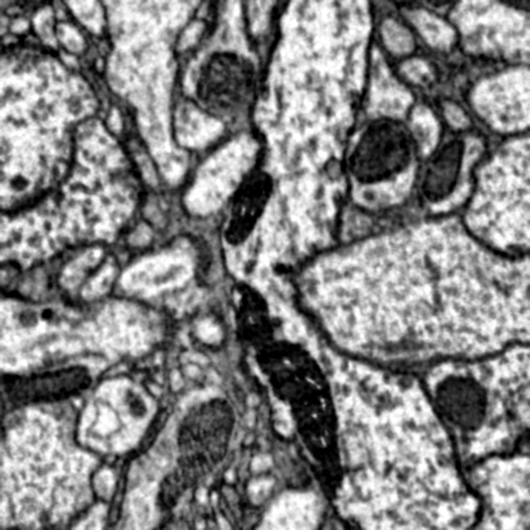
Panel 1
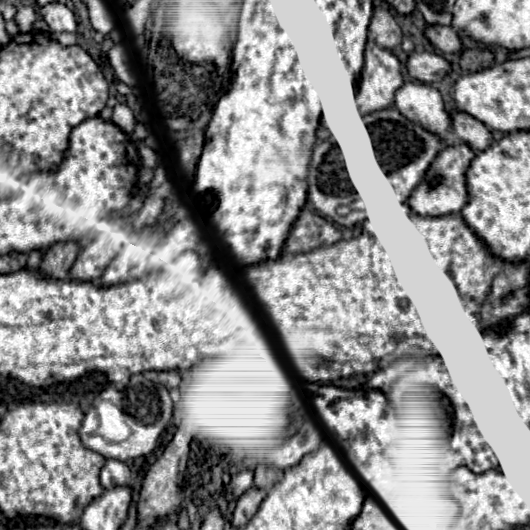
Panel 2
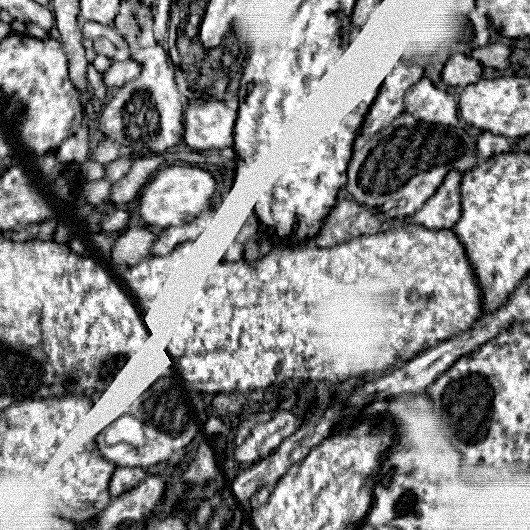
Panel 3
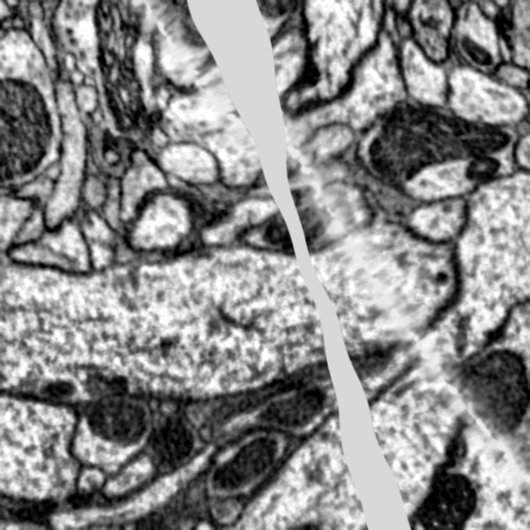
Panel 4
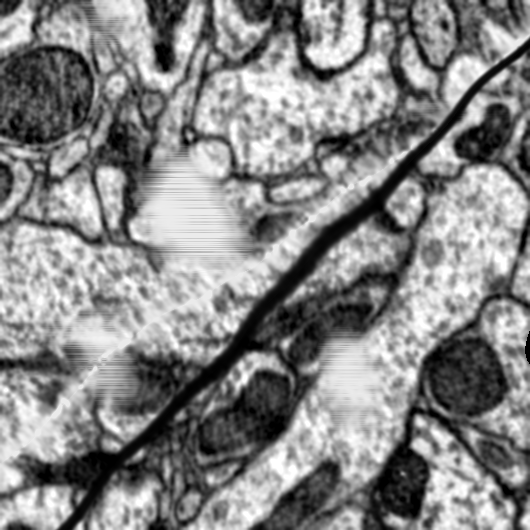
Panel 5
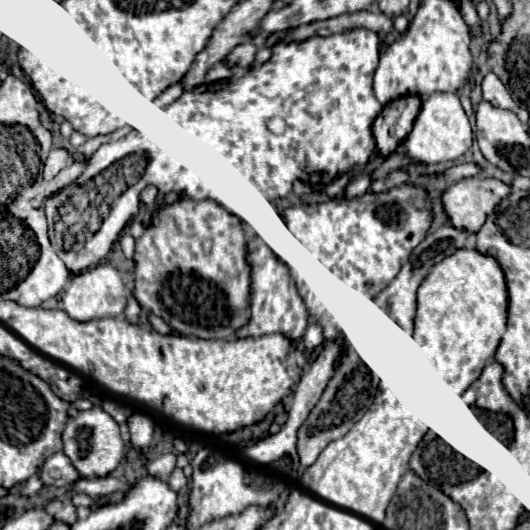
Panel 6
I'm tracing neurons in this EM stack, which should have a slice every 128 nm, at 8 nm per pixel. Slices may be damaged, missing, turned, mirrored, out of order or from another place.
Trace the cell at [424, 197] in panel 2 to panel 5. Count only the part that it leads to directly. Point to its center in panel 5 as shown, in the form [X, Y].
[404, 199]

